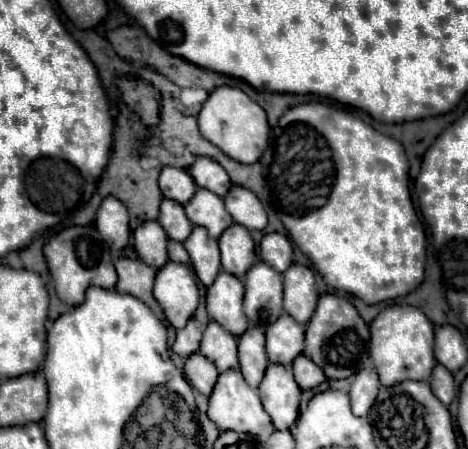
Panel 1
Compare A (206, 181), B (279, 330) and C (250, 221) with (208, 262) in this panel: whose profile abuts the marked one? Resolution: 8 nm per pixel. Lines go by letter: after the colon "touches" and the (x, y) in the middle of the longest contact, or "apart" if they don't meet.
A: apart
B: apart
C: apart

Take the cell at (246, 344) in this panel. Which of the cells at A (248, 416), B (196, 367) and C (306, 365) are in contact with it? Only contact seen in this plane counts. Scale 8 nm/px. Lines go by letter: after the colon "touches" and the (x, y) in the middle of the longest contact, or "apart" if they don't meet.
A: touches (245, 380)
B: apart
C: apart

